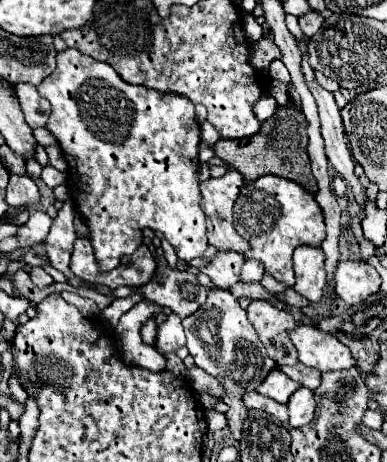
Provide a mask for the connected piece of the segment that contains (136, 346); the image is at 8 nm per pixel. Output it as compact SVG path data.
M142 300L134 308L130 308L126 314L120 316L120 322L116 326L116 340L120 340L122 358L126 364L142 366L154 372L160 368L166 368L166 358L154 346L148 346L140 340L142 324L148 318L156 316L158 312L160 312L158 304L150 300Z

